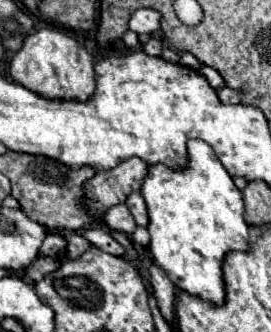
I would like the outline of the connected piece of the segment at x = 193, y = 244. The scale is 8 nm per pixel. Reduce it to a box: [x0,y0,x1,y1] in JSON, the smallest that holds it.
[141,138,249,304]

